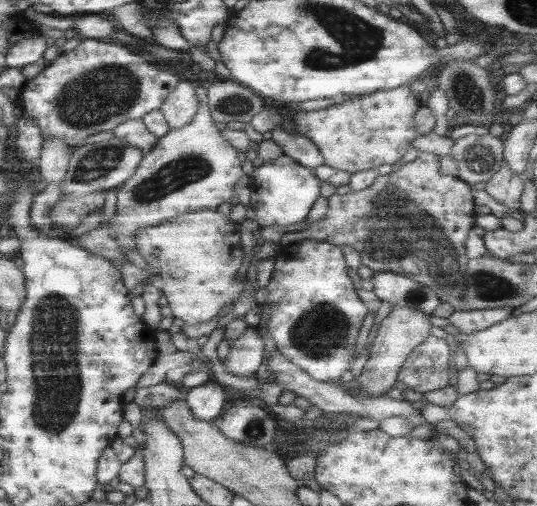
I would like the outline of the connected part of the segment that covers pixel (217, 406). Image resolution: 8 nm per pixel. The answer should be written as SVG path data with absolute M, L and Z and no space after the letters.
M214 379L201 387L186 391L185 399L201 421L213 421L215 417L223 415L230 404L225 386Z

